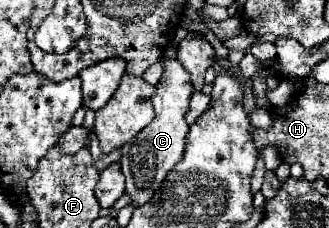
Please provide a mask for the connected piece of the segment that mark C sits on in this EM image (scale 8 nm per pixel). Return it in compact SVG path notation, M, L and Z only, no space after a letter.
M164 58L162 60L162 78L156 84L156 92L150 98L154 106L154 120L138 132L138 136L122 146L122 172L126 176L126 192L132 196L134 206L146 204L154 190L162 184L166 174L174 168L174 164L182 158L184 146L186 146L186 134L188 134L188 124L186 124L186 112L188 112L188 100L190 94L194 92L190 74L186 68L176 60L176 58Z

